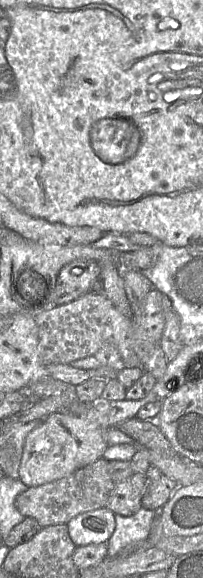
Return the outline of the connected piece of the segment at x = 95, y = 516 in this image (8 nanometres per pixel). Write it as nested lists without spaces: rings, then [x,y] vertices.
[[[103,507],[75,516],[67,526],[69,537],[76,547],[104,544],[115,530],[115,514]]]

